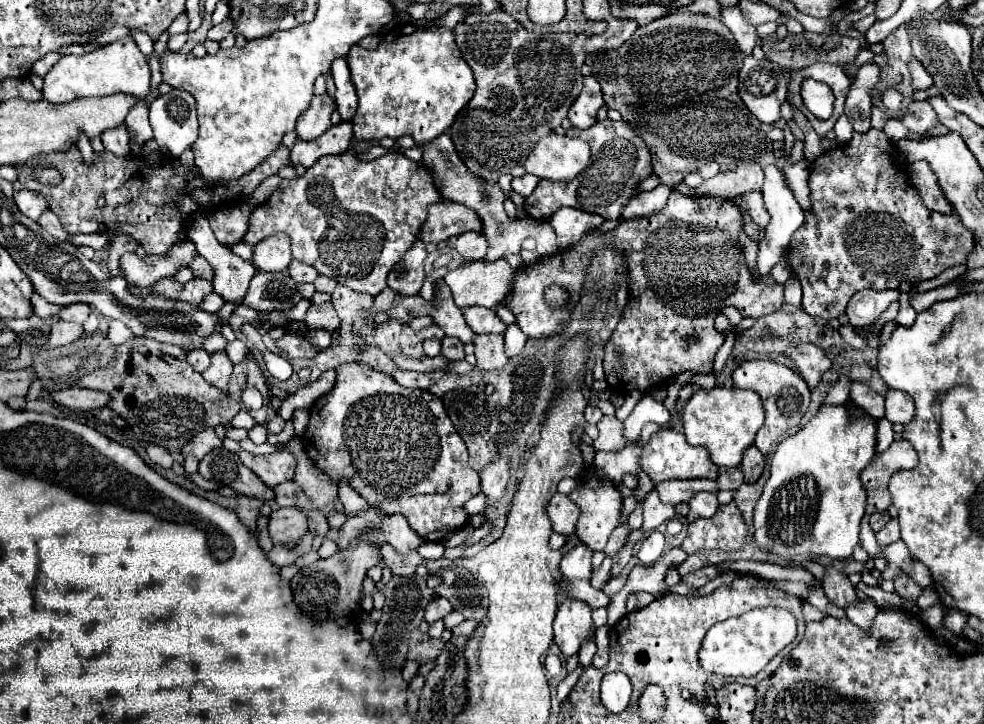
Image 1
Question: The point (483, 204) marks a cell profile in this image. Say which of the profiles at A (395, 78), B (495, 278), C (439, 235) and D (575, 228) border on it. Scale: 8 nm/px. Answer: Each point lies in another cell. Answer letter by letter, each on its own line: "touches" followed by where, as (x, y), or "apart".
A: touches (435, 138)
B: touches (492, 261)
C: touches (469, 208)
D: touches (555, 233)

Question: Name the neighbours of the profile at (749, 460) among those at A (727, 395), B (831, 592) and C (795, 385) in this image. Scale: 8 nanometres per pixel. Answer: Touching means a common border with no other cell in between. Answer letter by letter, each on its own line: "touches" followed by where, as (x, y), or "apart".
A: touches (743, 453)
B: apart
C: touches (759, 449)

